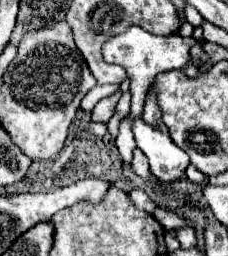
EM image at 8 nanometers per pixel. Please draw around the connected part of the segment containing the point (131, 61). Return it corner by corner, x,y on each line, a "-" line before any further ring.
130,27
126,33
120,33
116,37
112,37
110,41
106,41
106,45
102,45
102,55
104,61
108,63
118,63
126,69
128,77
130,77
130,93
132,93
132,111
128,115
128,119
132,121
132,117
140,117
142,109
144,109
144,99
146,99
146,91
152,85
154,77
162,71
170,71
170,69
182,69
186,65
190,65
190,55
188,51
194,45
204,45
204,39
194,39
194,37
182,37
178,33
168,35
168,37
154,37
150,33
146,33
144,29
138,27

